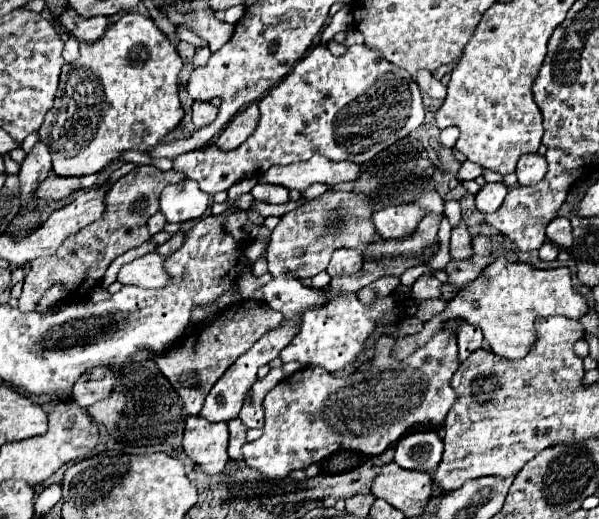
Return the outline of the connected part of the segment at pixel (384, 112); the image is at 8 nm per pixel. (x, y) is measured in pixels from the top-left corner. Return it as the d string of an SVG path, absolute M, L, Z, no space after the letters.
M323 44L311 48L309 54L305 54L295 64L291 74L287 74L277 86L267 90L267 94L259 100L259 112L261 116L257 128L239 148L221 150L215 142L211 142L207 148L177 156L173 160L173 170L185 174L191 180L197 180L199 188L213 196L221 190L229 190L235 182L243 178L267 172L271 166L303 162L309 160L313 154L321 154L335 162L349 160L355 164L363 164L393 142L405 138L411 130L419 128L425 118L419 86L407 70L397 68L395 64L385 60L381 52L367 46L351 46L345 54L333 56L331 50Z

